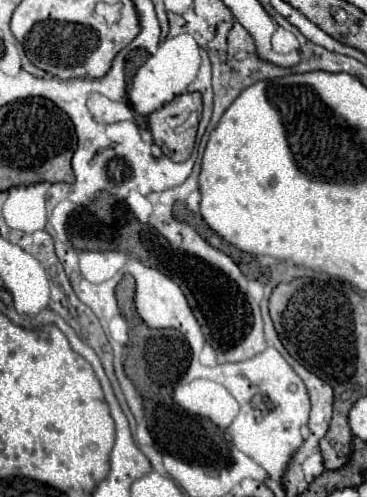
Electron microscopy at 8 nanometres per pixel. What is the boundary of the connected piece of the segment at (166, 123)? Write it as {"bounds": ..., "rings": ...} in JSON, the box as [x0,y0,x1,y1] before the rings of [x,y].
{"bounds":[148,92,202,162],"rings":[[[186,92],[180,98],[174,98],[168,106],[162,106],[160,110],[152,112],[148,118],[154,144],[174,162],[184,162],[192,154],[196,126],[180,134],[176,132],[176,128],[182,126],[192,112],[202,112],[202,96],[198,92]]]}

